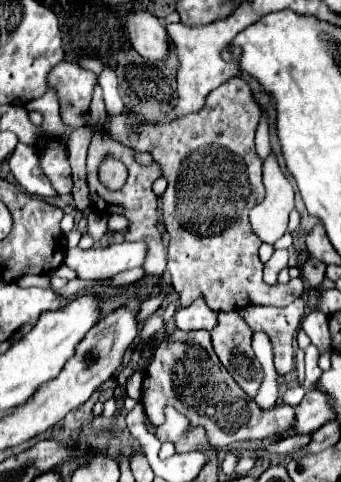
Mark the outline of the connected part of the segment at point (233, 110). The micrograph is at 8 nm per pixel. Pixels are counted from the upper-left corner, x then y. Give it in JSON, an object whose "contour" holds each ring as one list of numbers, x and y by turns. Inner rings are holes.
{"contour":[[239,79,239,87,217,87,199,113,191,113,161,125,145,125,141,133,129,133,125,119,127,113,109,115,105,121,105,131,111,139,123,145,135,147,137,151,149,151,167,179,167,191,161,199,163,203,163,223,169,233,167,245,167,269,171,275,173,289,179,293,183,307,189,307,195,299,206,298,207,304,215,312,230,312,243,309,247,305,285,307,301,297,304,284,301,278,294,278,287,285,267,285,263,281,263,263,257,255,261,239,253,233,249,225,249,211,263,201,265,187,261,179,261,165,255,151,255,129,257,129,259,103,253,99,253,91,247,81]]}

